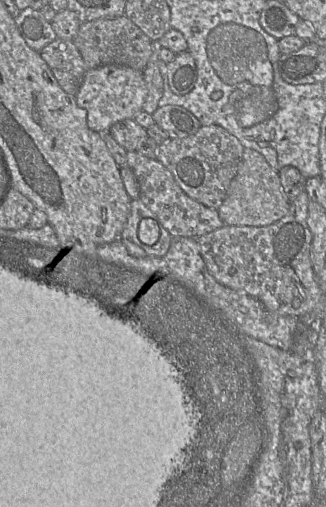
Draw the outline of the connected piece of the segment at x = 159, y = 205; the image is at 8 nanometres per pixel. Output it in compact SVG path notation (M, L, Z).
M127 151L128 166L140 186L140 200L159 218L173 237L199 237L224 226L217 210L190 198L177 184L173 174L157 159L148 158L137 151Z

